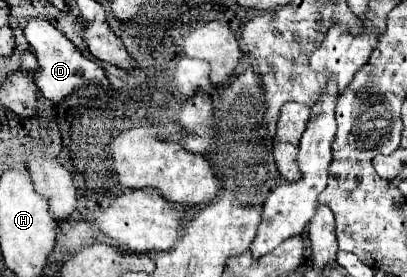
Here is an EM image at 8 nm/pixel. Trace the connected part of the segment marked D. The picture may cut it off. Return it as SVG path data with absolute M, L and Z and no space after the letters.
M29 18L23 24L23 34L27 38L27 42L33 46L35 56L37 56L37 72L31 72L35 86L41 90L41 94L53 102L61 102L63 98L67 98L77 86L91 82L91 84L99 84L105 90L111 88L105 72L89 58L85 58L55 26L51 26L47 20L41 18Z

